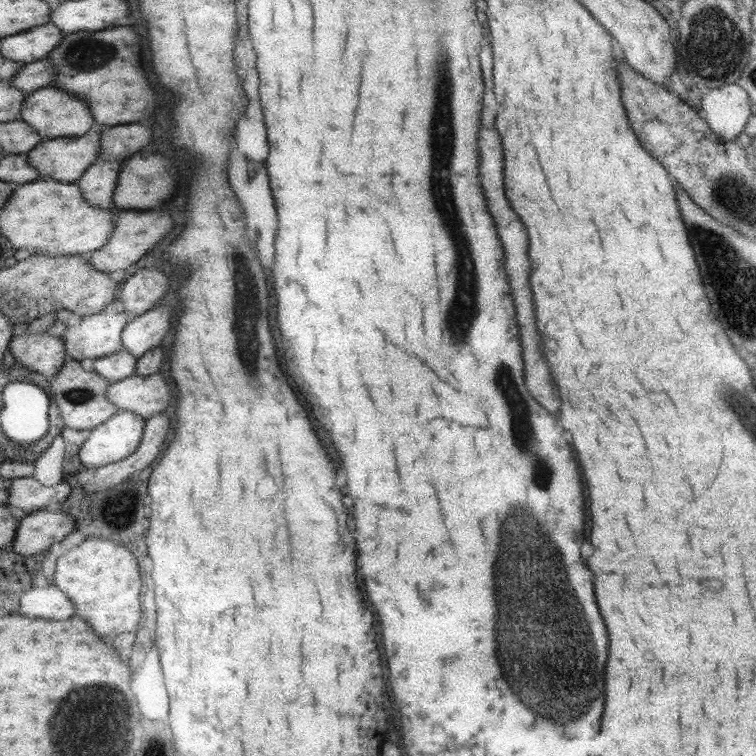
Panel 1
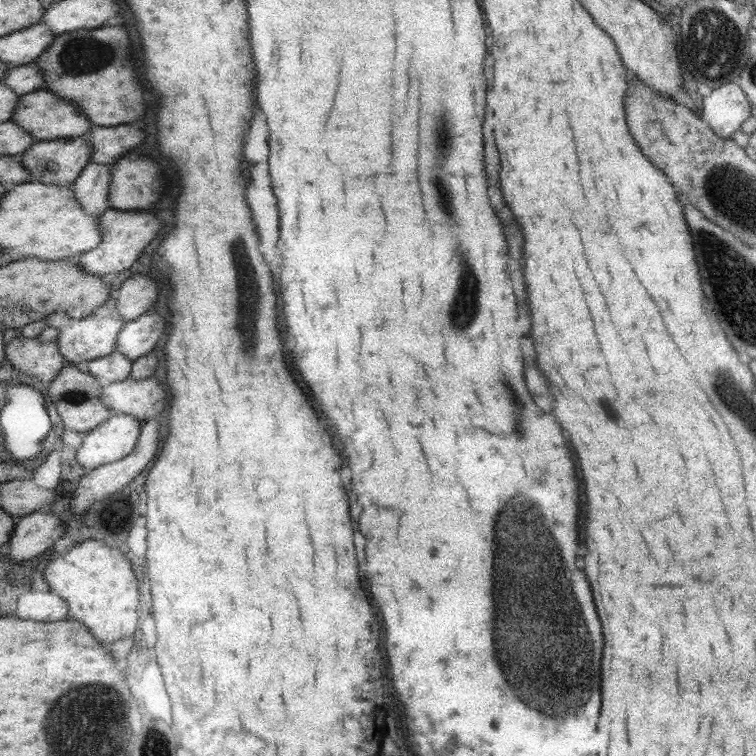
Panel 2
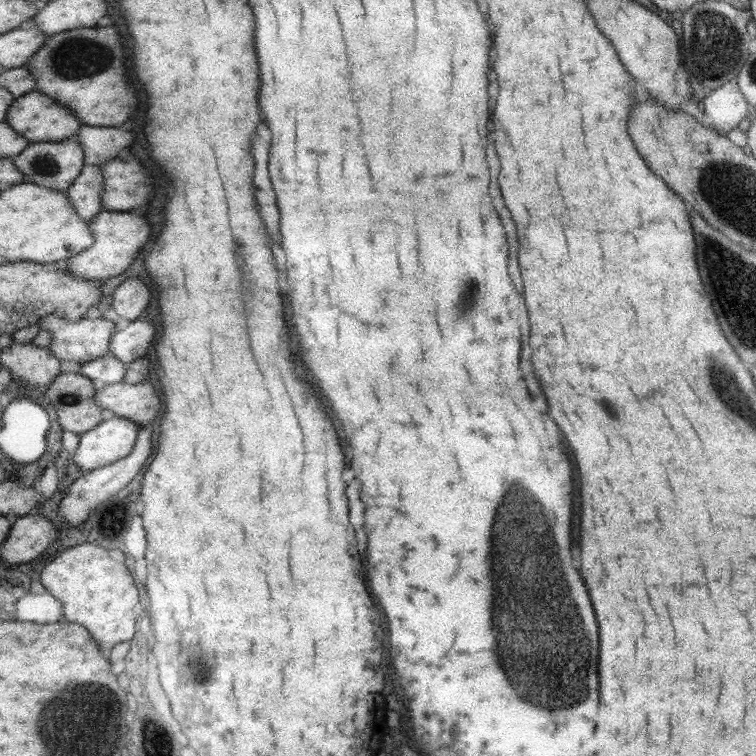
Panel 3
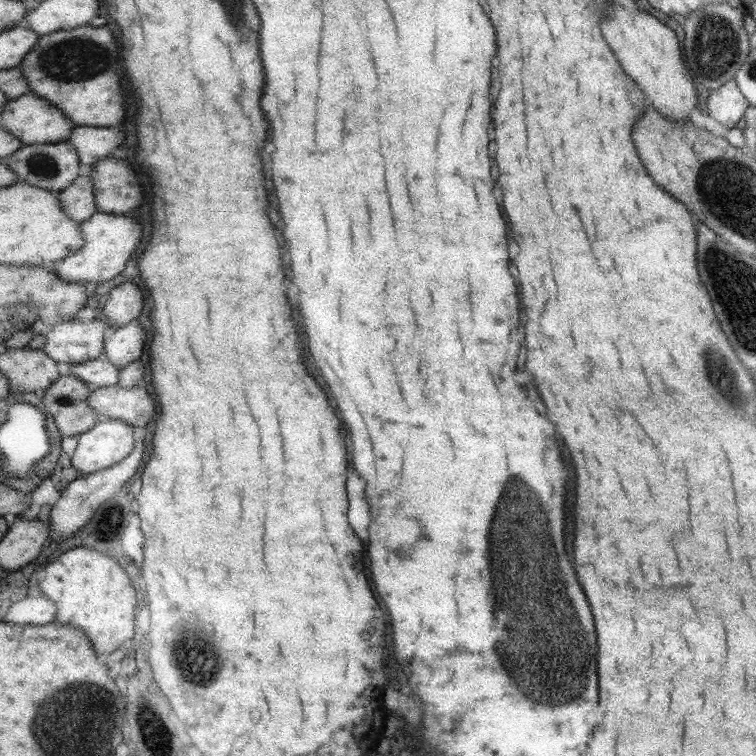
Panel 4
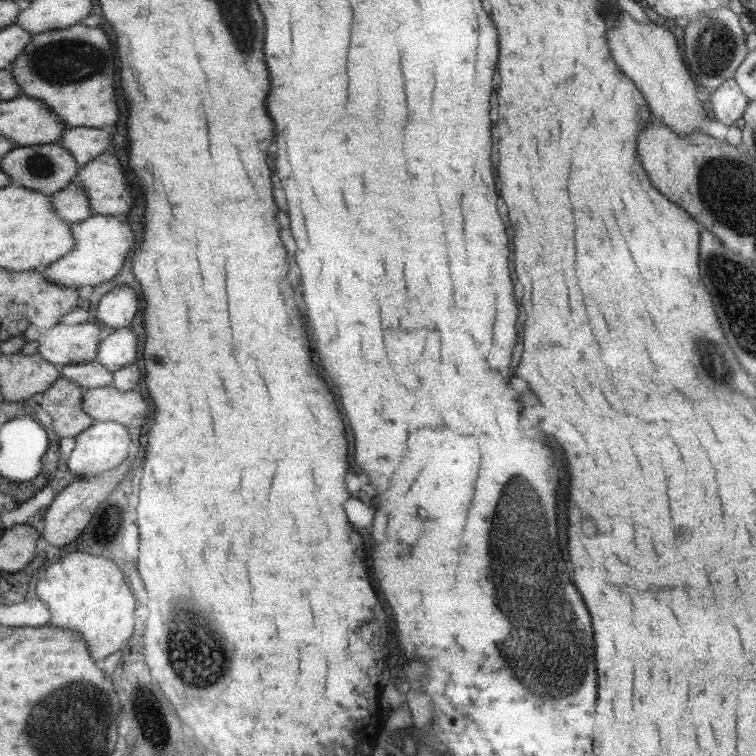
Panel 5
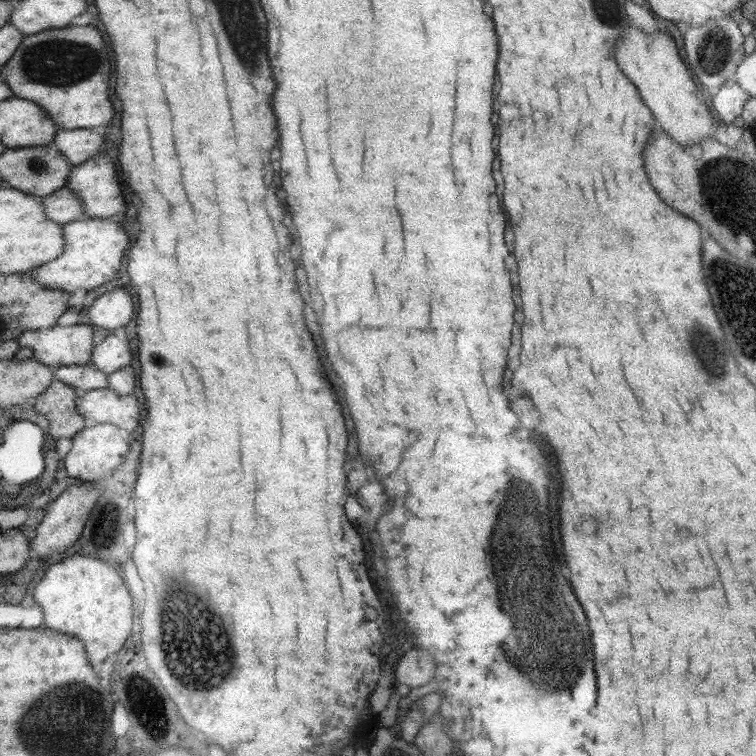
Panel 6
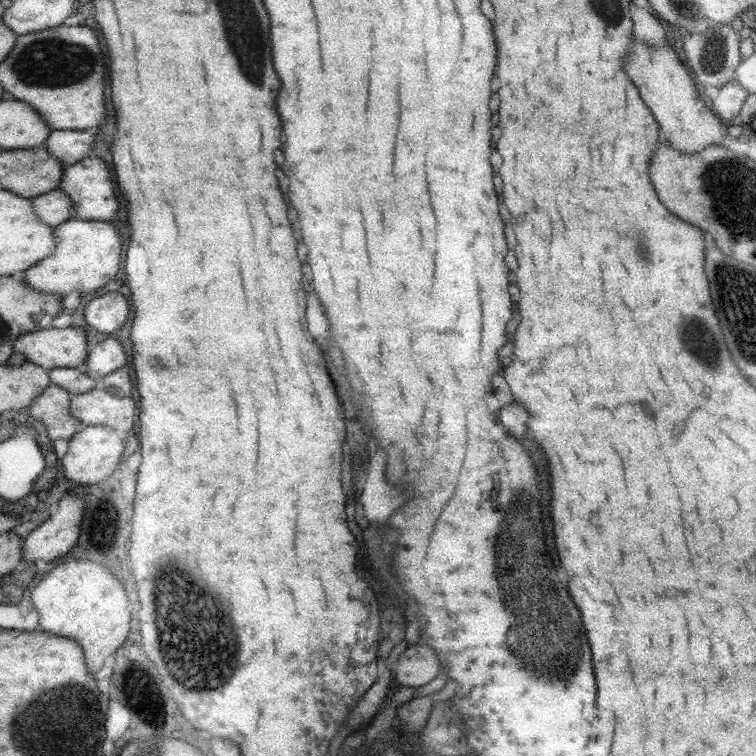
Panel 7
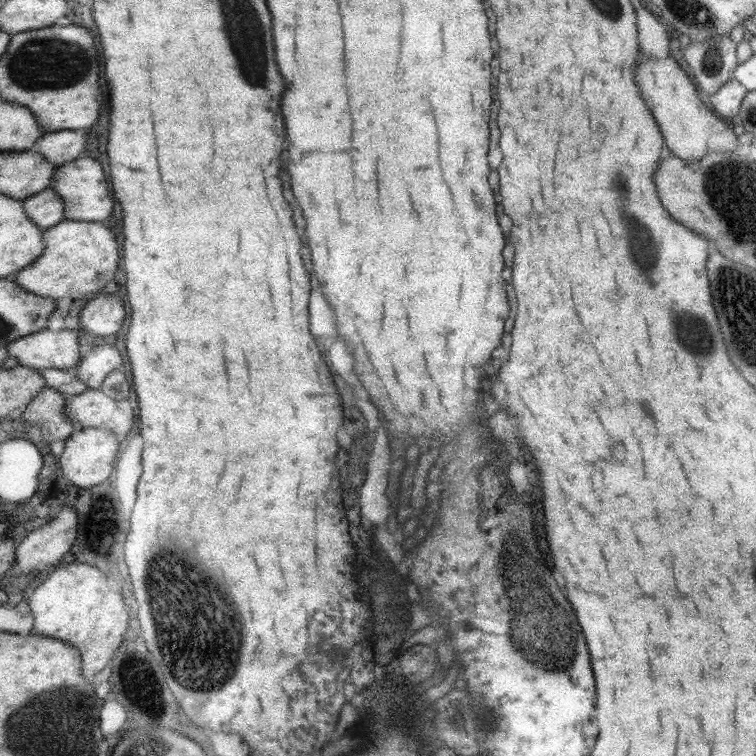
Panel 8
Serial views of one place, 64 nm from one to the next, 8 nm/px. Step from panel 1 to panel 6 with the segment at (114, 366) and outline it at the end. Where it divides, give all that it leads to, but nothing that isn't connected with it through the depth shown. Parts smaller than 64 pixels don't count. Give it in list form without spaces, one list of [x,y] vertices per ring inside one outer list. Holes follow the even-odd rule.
[[[92,363],[82,366],[58,367],[54,378],[66,383],[80,393],[108,387],[107,374],[98,371]]]

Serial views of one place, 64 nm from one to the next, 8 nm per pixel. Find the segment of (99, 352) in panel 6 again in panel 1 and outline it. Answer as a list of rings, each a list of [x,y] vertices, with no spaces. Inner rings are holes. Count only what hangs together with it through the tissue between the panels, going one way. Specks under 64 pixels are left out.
[[[160,303],[142,315],[133,317],[121,335],[123,348],[139,359],[146,352],[161,346],[174,318],[176,310]]]

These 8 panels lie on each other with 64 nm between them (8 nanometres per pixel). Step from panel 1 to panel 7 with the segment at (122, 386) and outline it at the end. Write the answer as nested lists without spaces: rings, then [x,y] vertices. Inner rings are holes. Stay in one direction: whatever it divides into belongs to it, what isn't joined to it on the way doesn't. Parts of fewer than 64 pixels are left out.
[[[102,387],[70,396],[70,414],[85,425],[102,425],[126,435],[138,419],[132,397],[118,397]]]

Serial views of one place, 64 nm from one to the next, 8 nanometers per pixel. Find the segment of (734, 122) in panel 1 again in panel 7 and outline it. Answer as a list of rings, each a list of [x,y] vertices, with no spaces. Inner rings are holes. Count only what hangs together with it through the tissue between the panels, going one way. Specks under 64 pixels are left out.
[[[736,78],[723,84],[719,90],[720,94],[712,99],[713,111],[722,121],[730,124],[732,119],[740,114],[749,93]]]

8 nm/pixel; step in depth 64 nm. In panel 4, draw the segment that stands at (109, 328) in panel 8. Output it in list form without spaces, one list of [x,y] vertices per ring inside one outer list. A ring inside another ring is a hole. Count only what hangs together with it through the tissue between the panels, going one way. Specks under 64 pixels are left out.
[[[132,282],[112,288],[106,299],[106,305],[100,313],[110,326],[116,328],[136,321],[144,308],[144,292]]]

